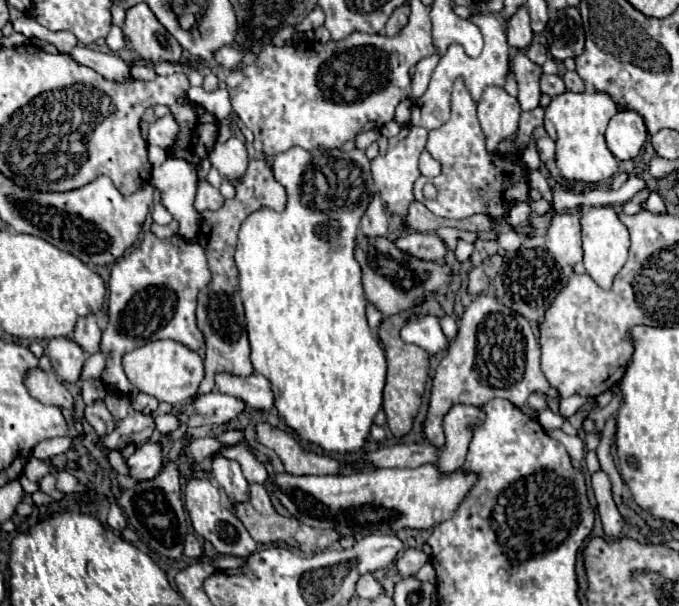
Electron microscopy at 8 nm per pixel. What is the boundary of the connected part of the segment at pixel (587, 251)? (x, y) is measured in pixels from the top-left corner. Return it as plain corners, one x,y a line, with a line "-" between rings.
590,207
582,213
580,217
580,227
582,235
583,264
586,273
602,287
608,289
612,285
614,275
622,269
628,257
628,247
630,247
630,237
628,229
620,223
614,207

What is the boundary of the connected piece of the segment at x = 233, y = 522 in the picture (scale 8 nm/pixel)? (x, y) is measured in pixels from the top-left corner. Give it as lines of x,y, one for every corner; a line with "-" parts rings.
190,477
186,483
186,489
184,489
184,503
186,503
186,509
190,513
192,527
196,529
196,533
202,535
206,541
210,541
220,555
248,557
258,549
258,543
250,537
250,533
242,525
242,521
228,509
228,505
224,503
224,499
220,495
220,489
210,479

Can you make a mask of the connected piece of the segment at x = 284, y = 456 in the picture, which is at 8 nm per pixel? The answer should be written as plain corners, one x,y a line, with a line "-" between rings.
268,423
256,425
256,437
262,445
274,449
280,455
286,471
292,475
328,475
338,473
342,467
340,461
320,455
312,449
304,449
292,435
270,427

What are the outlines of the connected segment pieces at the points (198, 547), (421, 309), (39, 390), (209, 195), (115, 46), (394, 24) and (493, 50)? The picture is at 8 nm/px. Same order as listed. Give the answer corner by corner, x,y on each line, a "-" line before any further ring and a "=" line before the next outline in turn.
188,535
186,537
186,545
184,545
184,555
186,557
192,557
192,559
198,559
202,555
202,543
198,541
196,535
=
428,297
428,301
424,301
422,305
418,305
412,311
406,311
406,313
400,313
400,315
394,315
394,317
384,317
384,321
378,329
378,335
382,337
382,341
386,345
386,361
388,361
388,377
386,377
384,405
382,407
384,407
384,413
388,417
388,427
396,437
404,437
412,429
412,423
414,423
418,409
420,409
420,403
422,403
422,393
426,389
428,371
430,371
428,353
424,349
420,349
418,345
404,343
402,337
400,337
400,329
404,327
406,317
418,315
418,313
444,315
444,309
440,307
440,303
436,303
436,299
=
32,369
30,375
26,377
26,387
30,391
32,397
36,397
38,401
46,403
46,405
56,405
56,407
64,407
64,409
74,409
74,399
70,395
70,391
66,389
64,383
60,383
60,379
54,373
44,373
42,369
=
204,161
198,165
198,193
196,193
196,201
194,201
194,207
202,213
206,209
220,209
224,205
224,197
222,193
212,187
208,181
206,181
206,173
210,169
210,163
=
112,25
112,31
110,31
108,37
106,37
106,45
108,45
108,49
110,49
112,53
116,53
116,51
120,51
120,49
126,47
126,39
124,39
124,33
122,33
120,27
=
404,3
404,5
398,7
398,9
392,13
392,17
388,19
388,23
386,23
386,35
388,35
388,37
394,37
394,35
408,23
408,15
410,15
410,7
408,7
408,3
=
492,13
474,15
474,17
470,17
470,21
474,21
480,27
482,35
484,35
482,53
476,59
472,59
472,57
468,57
464,53
464,49
460,45
450,45
448,47
448,51
440,57
440,63
432,73
428,91
420,99
416,99
416,103
412,105
412,117
410,117
412,125
420,125
420,127
432,131
432,129
438,129
440,125
444,125
444,121
448,121
448,117
450,117
450,93
452,93
452,85
454,85
454,81
458,77
464,79
464,85
468,87
474,103
480,101
480,97
482,97
486,87
492,87
492,85
504,87
506,85
510,47
506,43
506,33
502,31
502,23

